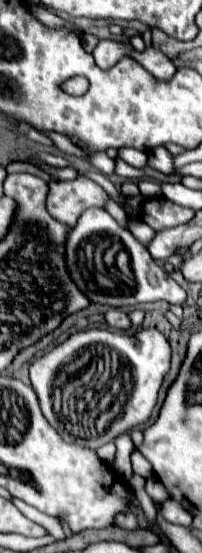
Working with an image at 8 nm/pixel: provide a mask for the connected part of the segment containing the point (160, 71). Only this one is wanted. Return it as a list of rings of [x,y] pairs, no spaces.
[[[149,48],[149,50],[143,50],[143,52],[135,52],[133,58],[145,68],[149,70],[157,80],[171,80],[177,72],[177,68],[173,66],[173,62],[163,56],[161,52],[157,52],[155,48]]]

